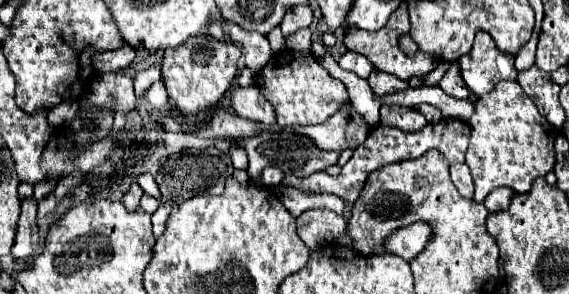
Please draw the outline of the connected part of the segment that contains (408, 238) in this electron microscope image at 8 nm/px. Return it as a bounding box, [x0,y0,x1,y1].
[384,223,430,261]

